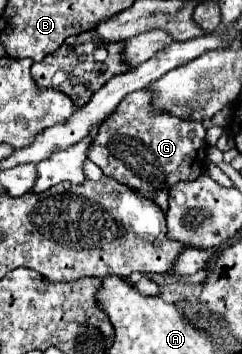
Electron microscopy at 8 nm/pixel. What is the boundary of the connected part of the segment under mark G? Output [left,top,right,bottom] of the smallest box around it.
[88,90,208,212]

